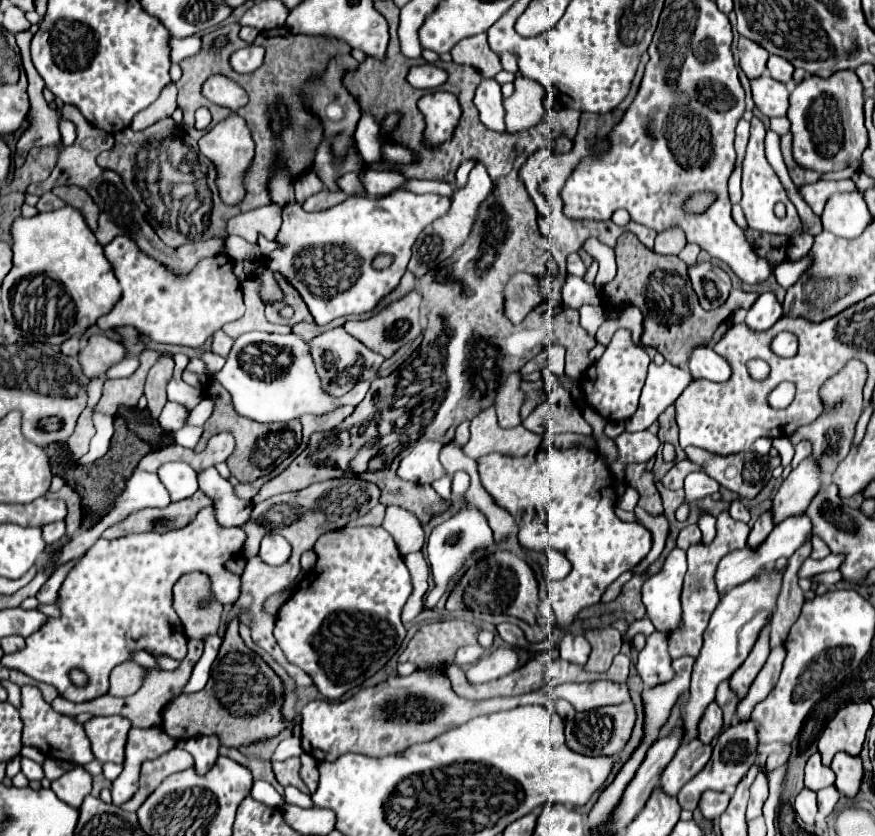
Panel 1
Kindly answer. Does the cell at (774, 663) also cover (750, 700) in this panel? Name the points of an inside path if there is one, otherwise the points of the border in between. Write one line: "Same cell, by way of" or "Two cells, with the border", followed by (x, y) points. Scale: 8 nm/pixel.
Same cell, by way of (763, 683)

